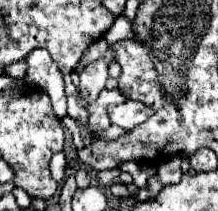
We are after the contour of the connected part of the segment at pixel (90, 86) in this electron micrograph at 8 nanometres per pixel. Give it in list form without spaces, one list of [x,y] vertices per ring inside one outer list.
[[[107,48],[107,52],[105,52],[105,56],[101,58],[101,60],[97,60],[97,62],[93,62],[93,64],[87,64],[83,70],[81,70],[81,74],[79,74],[79,78],[81,78],[81,94],[83,94],[83,98],[91,104],[93,100],[97,100],[97,96],[99,96],[99,92],[105,88],[105,82],[107,82],[107,66],[111,64],[111,62],[115,62],[115,54],[113,54],[113,50],[111,48]]]

